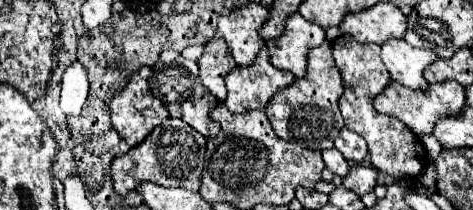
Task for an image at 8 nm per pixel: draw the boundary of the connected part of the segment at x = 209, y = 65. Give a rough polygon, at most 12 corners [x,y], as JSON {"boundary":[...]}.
{"boundary":[[223,38],[203,46],[199,78],[225,100],[225,76],[237,66]]}

